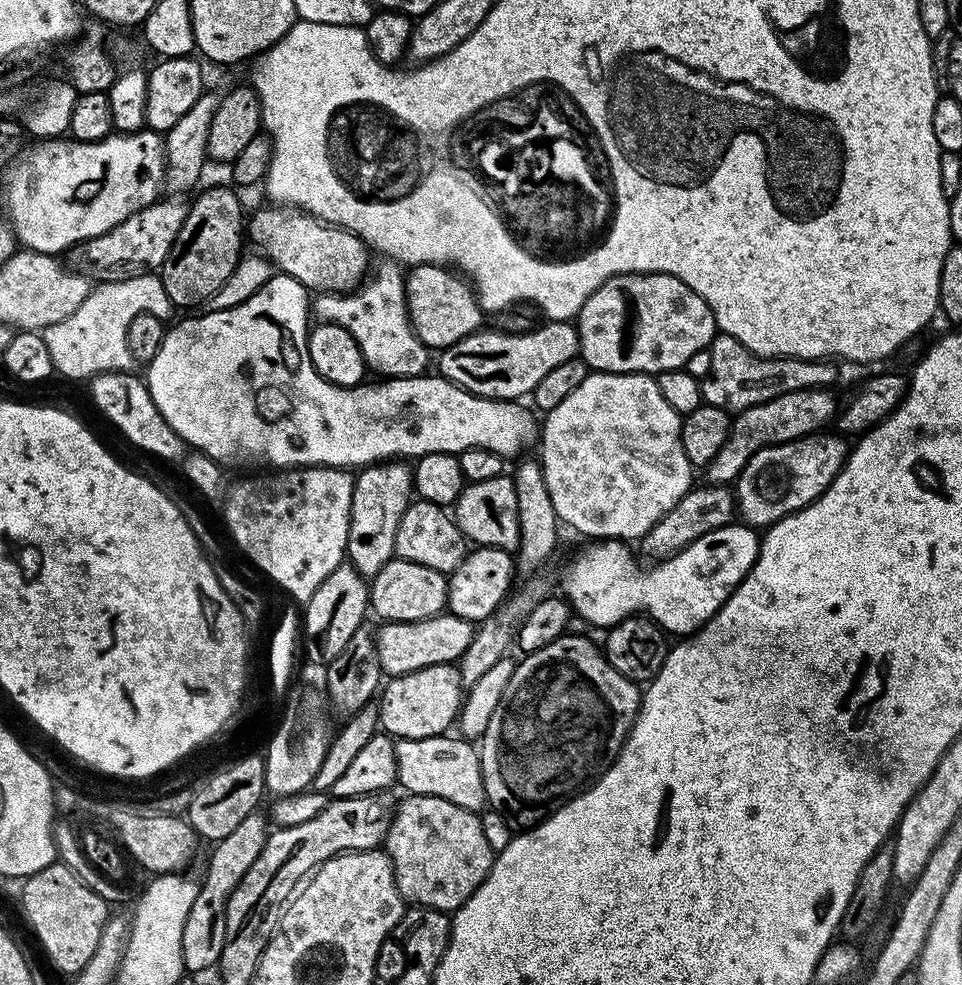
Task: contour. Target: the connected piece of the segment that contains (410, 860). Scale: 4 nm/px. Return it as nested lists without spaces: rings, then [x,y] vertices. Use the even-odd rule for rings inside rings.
[[[405,795],[383,847],[394,866],[400,896],[409,905],[455,913],[490,874],[494,847],[477,813],[436,796]]]

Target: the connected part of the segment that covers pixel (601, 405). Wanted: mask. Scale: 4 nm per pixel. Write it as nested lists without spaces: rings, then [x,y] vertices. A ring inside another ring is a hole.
[[[593,371],[586,378],[586,382],[582,382],[582,386],[578,386],[578,390],[574,390],[574,394],[569,394],[558,406],[554,406],[554,410],[547,412],[543,419],[542,435],[538,440],[538,445],[540,444],[538,459],[544,469],[546,486],[550,490],[550,502],[554,502],[557,521],[561,525],[569,524],[574,531],[581,532],[584,536],[592,536],[588,538],[643,537],[644,533],[650,531],[651,527],[668,511],[672,510],[679,500],[687,494],[689,489],[693,487],[692,472],[694,472],[694,466],[686,458],[686,450],[682,446],[682,434],[680,433],[682,416],[666,402],[651,375],[638,372]],[[604,516],[608,520],[612,520],[616,516],[616,524],[607,524],[604,521]]]

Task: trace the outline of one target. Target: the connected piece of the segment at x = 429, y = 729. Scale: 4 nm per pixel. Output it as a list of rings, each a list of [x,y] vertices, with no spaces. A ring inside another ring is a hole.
[[[439,664],[393,676],[382,688],[378,700],[379,727],[399,740],[434,738],[445,735],[457,723],[466,685],[456,664]],[[384,694],[384,697],[382,697]]]

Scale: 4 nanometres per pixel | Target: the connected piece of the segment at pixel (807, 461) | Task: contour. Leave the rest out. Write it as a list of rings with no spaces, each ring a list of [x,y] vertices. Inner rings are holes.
[[[817,434],[814,436],[803,436],[801,440],[794,442],[782,442],[769,448],[758,450],[750,462],[742,470],[742,474],[734,482],[735,507],[738,509],[738,516],[745,525],[756,530],[764,530],[769,526],[777,524],[784,516],[791,516],[806,508],[820,499],[834,482],[834,478],[844,468],[844,462],[848,459],[850,444],[845,437],[839,434],[824,436],[828,434]]]

